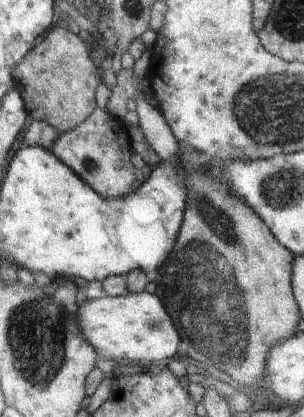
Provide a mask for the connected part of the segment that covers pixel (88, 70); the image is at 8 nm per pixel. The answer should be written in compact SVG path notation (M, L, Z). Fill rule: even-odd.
M54 26L45 40L33 48L26 59L16 69L20 73L17 89L22 91L26 109L30 117L39 121L48 121L58 131L70 131L84 123L97 108L96 88L101 84L101 72L95 60L88 54L83 34L74 34L69 27ZM30 67L50 73L50 87L26 87L26 73Z

